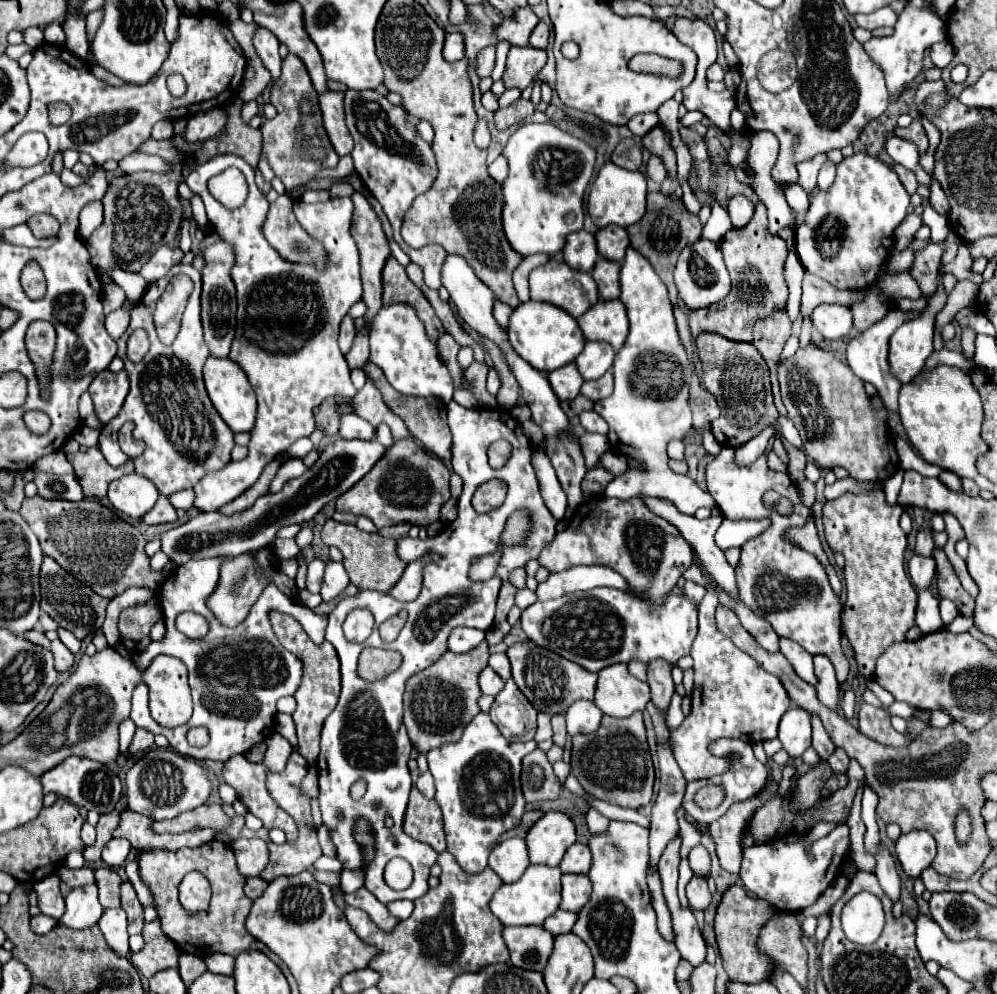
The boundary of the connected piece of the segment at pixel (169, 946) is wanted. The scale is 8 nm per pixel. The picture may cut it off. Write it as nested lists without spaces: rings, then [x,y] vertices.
[[[152,920],[144,924],[144,942],[146,946],[130,956],[130,962],[138,968],[138,972],[146,978],[152,978],[156,972],[166,968],[178,968],[180,952],[176,944],[172,944],[164,932],[160,930],[160,920]]]

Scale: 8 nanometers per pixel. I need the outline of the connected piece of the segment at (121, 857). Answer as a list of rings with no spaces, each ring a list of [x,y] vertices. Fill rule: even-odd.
[[[112,838],[102,850],[102,860],[114,868],[126,862],[128,852],[130,852],[130,842],[126,838]]]

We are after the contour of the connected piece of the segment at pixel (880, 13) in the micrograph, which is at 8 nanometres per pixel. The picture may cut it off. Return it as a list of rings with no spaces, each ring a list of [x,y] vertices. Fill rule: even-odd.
[[[884,6],[880,10],[872,12],[872,14],[866,14],[866,16],[864,14],[858,14],[854,18],[856,18],[858,26],[862,26],[866,30],[874,30],[874,28],[882,28],[882,26],[894,26],[896,20],[898,20],[898,14],[894,12],[894,8]]]

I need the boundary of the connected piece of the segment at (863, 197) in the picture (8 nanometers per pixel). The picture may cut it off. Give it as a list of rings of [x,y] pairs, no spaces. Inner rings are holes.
[[[854,154],[850,158],[844,158],[838,164],[836,180],[830,186],[830,190],[814,192],[804,222],[796,228],[796,252],[800,256],[800,262],[810,274],[830,282],[840,290],[870,288],[878,278],[882,264],[890,256],[890,248],[894,246],[894,230],[906,218],[908,206],[910,194],[886,162],[882,162],[880,158],[872,158],[868,154]]]

